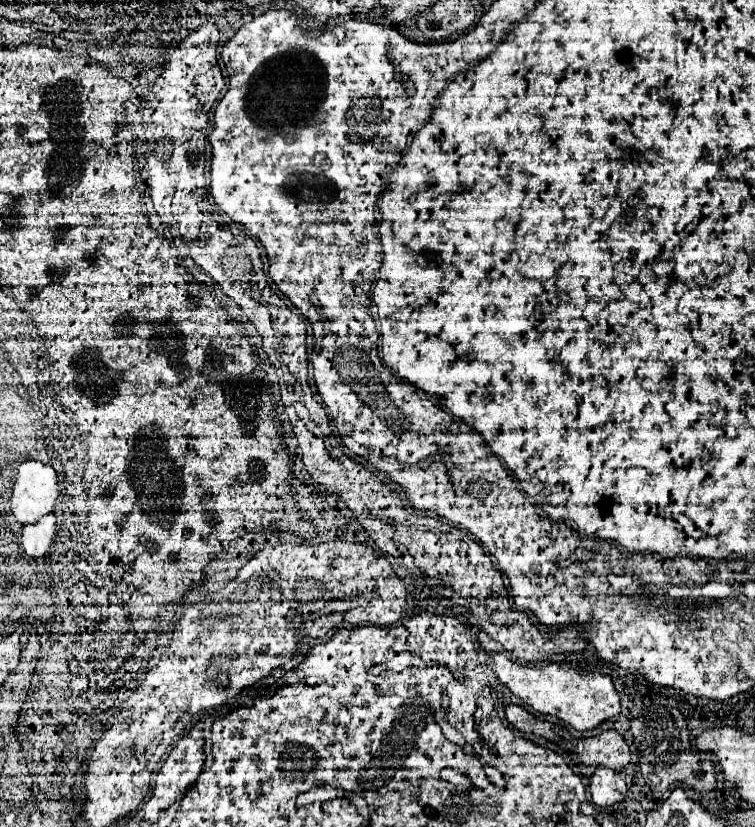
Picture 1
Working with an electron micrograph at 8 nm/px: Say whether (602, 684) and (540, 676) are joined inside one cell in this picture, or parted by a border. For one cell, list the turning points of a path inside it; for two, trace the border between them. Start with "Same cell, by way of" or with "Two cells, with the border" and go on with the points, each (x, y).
Same cell, by way of (570, 696)

